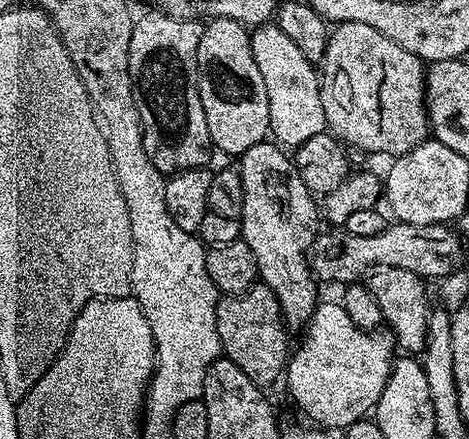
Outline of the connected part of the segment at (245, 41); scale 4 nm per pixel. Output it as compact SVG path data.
M213 18L203 26L201 44L197 44L197 72L199 95L205 108L205 124L209 124L209 136L216 151L238 156L253 144L268 137L269 97L260 69L253 60L248 27L237 20Z

